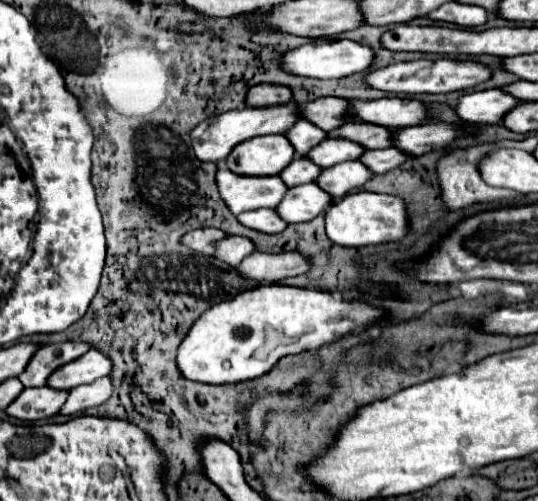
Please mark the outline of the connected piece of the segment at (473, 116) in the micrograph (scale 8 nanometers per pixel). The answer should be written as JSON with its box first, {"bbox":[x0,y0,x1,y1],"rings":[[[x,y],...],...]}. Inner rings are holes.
{"bbox":[454,89,522,123],"rings":[[[488,89],[462,95],[454,111],[464,123],[500,123],[502,117],[520,103],[522,101],[502,93],[500,89]]]}

